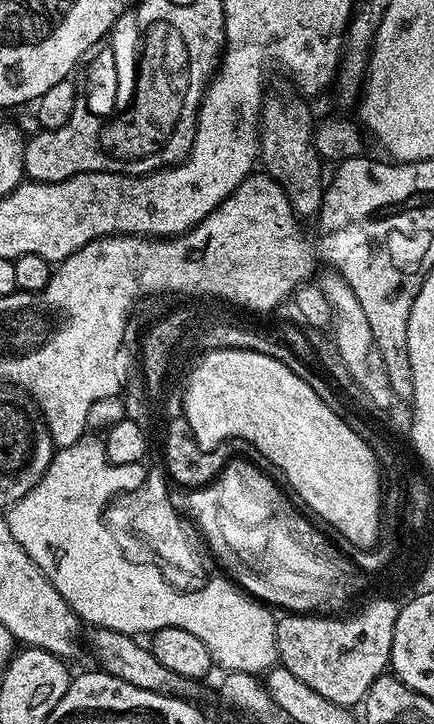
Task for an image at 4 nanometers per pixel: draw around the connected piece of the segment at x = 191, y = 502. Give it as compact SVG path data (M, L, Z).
M235 458L229 461L227 465L221 470L216 479L209 482L202 488L191 489L187 493L188 496L188 512L196 519L196 524L200 527L200 532L204 535L204 540L208 543L210 551L216 555L216 560L224 568L229 568L233 572L231 575L234 577L235 583L239 585L244 592L256 600L263 602L268 606L275 606L274 604L281 604L284 610L292 614L336 614L344 608L360 591L364 588L365 577L362 575L360 569L357 568L355 562L349 559L329 537L320 533L314 528L310 521L306 519L299 512L299 510L291 503L289 497L286 495L285 489L279 488L276 485L277 481L266 473L263 473L258 466L251 464L250 461L243 458Z

